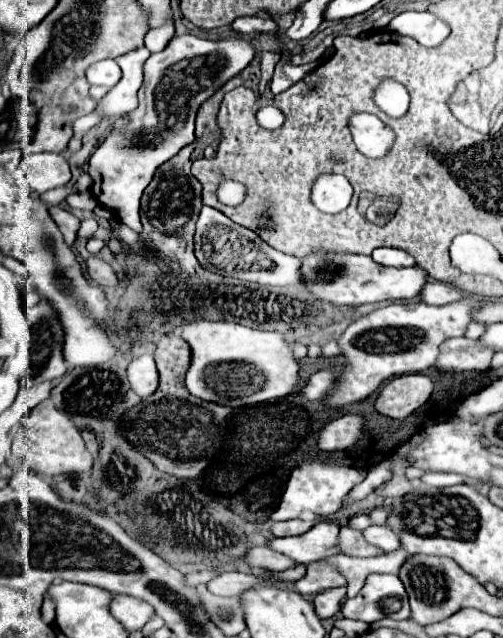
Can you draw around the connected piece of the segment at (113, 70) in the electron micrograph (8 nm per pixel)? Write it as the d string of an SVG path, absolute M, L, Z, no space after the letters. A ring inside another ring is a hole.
M101 60L85 70L85 78L89 84L113 88L121 78L121 68L115 64L115 60Z

